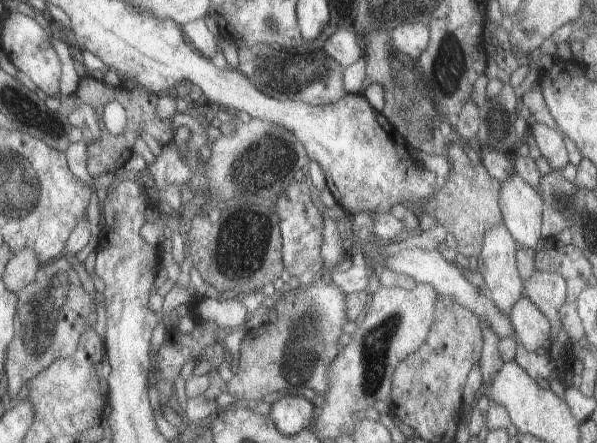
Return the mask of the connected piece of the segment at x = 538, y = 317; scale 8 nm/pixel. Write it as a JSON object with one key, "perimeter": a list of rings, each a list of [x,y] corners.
{"perimeter":[[[521,296],[521,300],[517,300],[517,304],[511,308],[509,318],[515,328],[517,342],[531,352],[537,352],[551,338],[551,322],[531,302],[531,298]]]}

